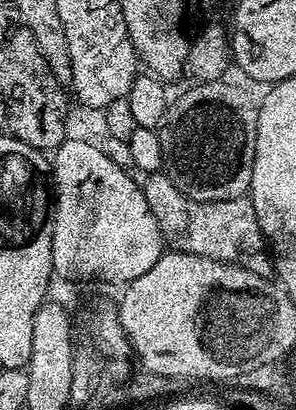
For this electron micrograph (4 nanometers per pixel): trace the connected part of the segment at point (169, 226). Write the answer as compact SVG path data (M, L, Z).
M165 171L148 174L144 178L141 190L147 199L147 207L151 207L151 215L155 215L155 223L159 223L159 231L164 244L170 250L203 255L207 259L215 259L216 261L227 261L247 271L253 271L255 275L260 277L269 277L274 272L274 262L267 252L267 242L259 227L259 219L255 215L253 202L248 196L226 201L196 201L188 197Z

